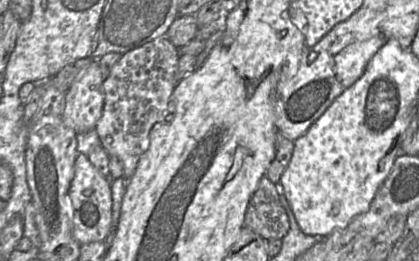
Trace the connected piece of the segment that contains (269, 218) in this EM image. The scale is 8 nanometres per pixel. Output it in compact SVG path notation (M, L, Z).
M262 177L246 211L244 226L266 241L280 239L289 231L289 220L278 196L277 185Z

